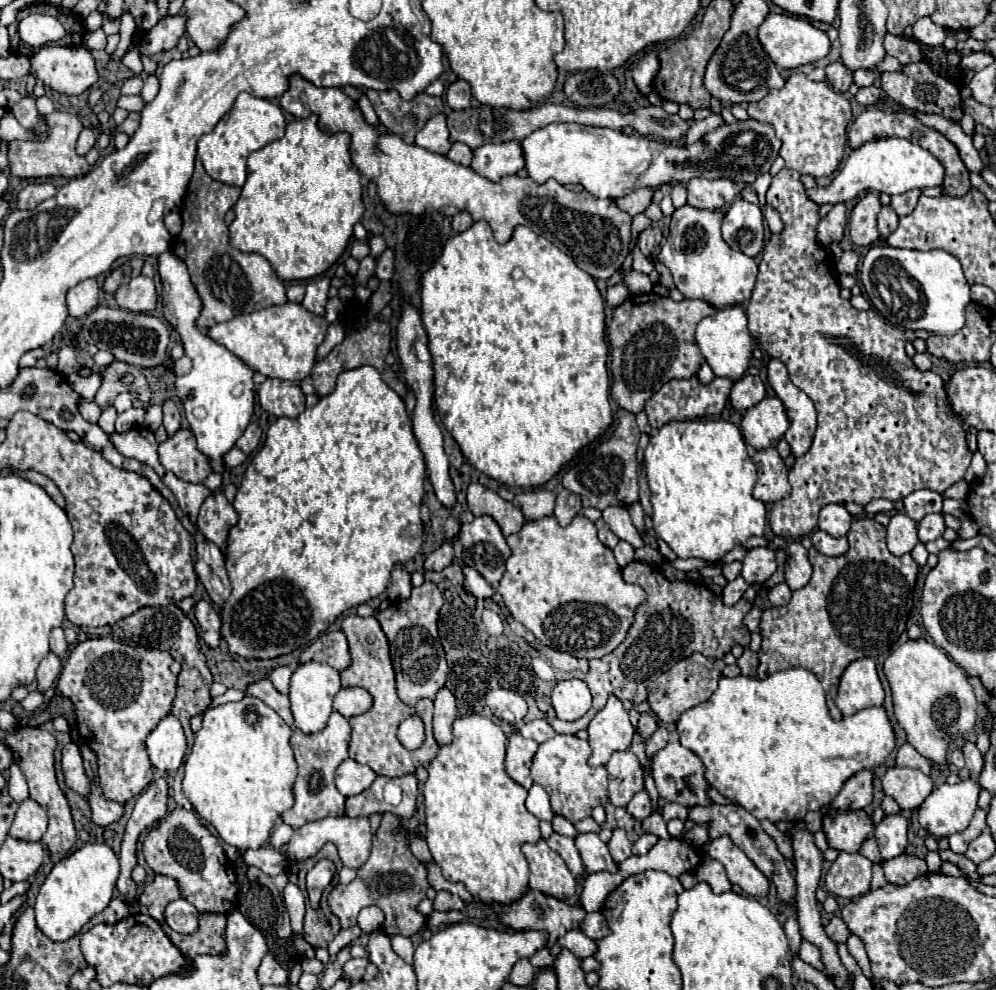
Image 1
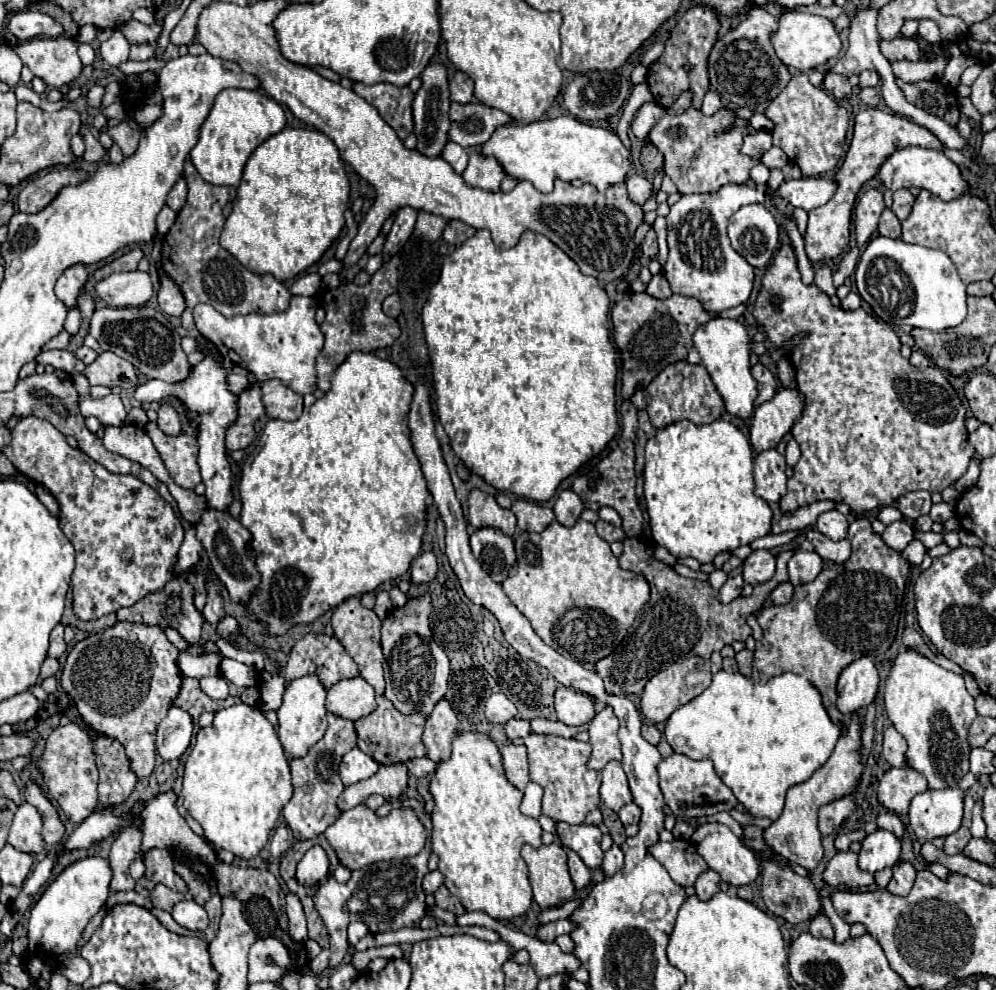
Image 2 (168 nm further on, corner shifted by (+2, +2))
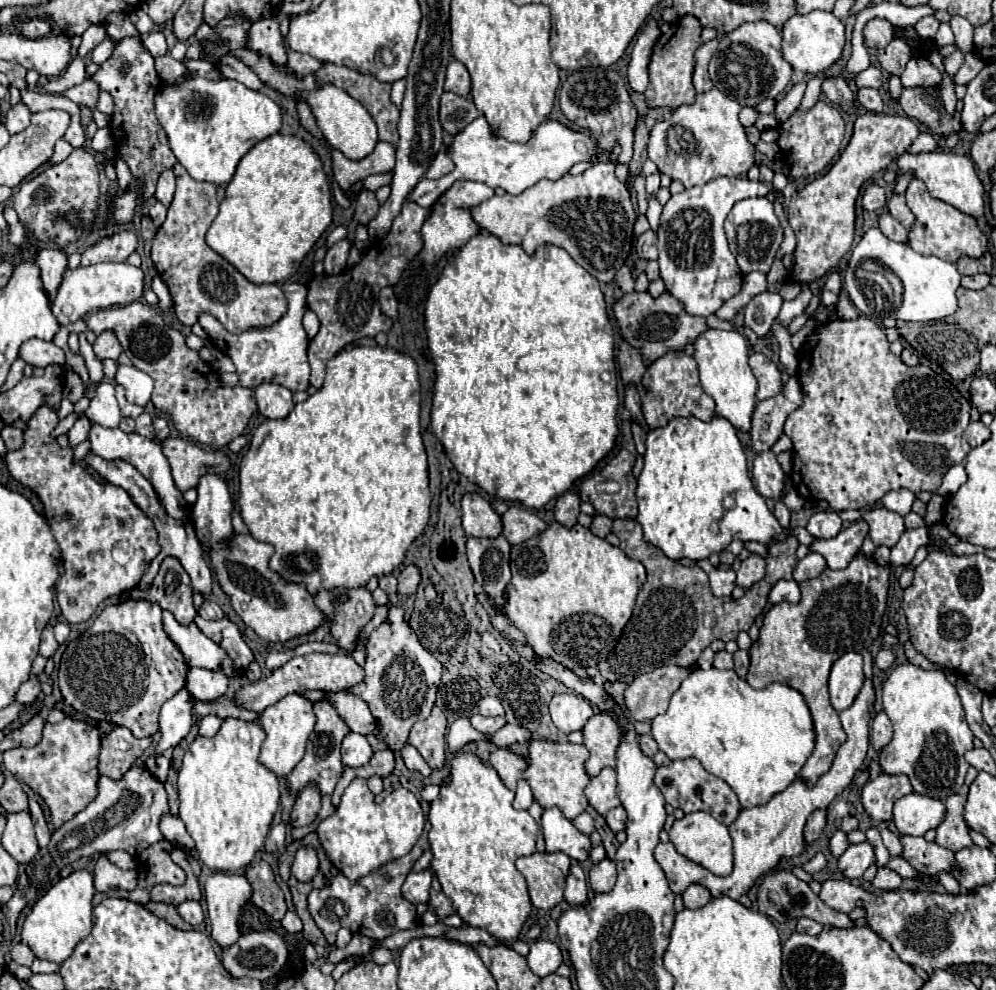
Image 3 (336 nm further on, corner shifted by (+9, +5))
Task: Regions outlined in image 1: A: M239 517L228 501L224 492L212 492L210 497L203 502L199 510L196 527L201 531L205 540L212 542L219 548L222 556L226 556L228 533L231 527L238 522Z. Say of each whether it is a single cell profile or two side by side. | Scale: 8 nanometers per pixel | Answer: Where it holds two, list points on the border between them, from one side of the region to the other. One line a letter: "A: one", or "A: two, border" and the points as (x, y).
A: one

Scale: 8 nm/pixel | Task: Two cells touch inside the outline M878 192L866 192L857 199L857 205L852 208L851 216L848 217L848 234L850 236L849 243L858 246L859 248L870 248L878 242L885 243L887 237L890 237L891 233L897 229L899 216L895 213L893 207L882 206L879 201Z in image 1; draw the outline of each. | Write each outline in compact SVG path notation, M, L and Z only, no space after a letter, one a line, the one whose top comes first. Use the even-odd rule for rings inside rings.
M866 192L857 199L848 217L849 243L859 248L870 248L880 242L878 233L878 214L882 209L878 192Z
M882 206L878 214L878 233L881 242L885 243L887 237L897 229L899 218L893 207Z

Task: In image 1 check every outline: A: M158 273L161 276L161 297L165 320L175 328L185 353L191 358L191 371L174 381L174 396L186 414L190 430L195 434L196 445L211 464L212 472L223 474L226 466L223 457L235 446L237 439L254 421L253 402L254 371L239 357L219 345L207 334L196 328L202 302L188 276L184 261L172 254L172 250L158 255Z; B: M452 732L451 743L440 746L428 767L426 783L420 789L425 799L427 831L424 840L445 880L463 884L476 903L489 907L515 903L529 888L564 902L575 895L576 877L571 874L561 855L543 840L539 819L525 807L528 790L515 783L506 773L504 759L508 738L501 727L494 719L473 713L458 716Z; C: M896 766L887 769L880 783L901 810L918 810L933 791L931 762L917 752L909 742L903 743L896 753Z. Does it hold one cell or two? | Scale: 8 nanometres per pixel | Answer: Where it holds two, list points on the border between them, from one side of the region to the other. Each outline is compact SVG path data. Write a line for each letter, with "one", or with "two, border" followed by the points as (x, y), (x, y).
A: one
B: two, border (542, 838), (521, 846), (529, 869), (527, 884), (530, 887)
C: two, border (896, 766), (918, 768), (929, 776)

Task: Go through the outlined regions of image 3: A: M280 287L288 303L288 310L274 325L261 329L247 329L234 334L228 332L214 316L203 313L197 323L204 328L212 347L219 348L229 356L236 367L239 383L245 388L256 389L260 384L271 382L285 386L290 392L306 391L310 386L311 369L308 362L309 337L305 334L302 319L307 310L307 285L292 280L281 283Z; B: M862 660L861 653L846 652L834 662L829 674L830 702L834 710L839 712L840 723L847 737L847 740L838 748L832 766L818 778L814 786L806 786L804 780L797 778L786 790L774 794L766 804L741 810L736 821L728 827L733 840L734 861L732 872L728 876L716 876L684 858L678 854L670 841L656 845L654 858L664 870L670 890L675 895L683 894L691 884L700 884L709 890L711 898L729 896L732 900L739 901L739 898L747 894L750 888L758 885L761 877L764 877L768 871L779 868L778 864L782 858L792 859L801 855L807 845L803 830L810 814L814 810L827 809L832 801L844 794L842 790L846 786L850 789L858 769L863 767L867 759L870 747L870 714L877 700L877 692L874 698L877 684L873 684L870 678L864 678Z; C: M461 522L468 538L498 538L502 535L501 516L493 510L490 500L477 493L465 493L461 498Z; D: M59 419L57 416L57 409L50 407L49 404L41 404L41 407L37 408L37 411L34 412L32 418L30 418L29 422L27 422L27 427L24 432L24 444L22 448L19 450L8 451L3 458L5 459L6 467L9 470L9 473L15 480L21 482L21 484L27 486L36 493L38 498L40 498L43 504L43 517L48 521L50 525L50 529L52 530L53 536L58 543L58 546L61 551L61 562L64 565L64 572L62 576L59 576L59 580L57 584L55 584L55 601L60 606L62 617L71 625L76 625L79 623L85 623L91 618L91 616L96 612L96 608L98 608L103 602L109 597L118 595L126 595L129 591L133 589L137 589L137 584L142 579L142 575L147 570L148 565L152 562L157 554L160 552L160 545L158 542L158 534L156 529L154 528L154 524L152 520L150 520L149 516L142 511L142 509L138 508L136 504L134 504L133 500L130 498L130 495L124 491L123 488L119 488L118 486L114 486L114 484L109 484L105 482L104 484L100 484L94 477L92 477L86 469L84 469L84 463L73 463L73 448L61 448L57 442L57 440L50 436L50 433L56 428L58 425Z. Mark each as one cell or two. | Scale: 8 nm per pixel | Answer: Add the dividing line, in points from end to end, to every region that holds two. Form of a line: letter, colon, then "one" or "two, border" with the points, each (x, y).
A: one
B: two, border (864, 678), (853, 701), (839, 712)
C: one
D: one

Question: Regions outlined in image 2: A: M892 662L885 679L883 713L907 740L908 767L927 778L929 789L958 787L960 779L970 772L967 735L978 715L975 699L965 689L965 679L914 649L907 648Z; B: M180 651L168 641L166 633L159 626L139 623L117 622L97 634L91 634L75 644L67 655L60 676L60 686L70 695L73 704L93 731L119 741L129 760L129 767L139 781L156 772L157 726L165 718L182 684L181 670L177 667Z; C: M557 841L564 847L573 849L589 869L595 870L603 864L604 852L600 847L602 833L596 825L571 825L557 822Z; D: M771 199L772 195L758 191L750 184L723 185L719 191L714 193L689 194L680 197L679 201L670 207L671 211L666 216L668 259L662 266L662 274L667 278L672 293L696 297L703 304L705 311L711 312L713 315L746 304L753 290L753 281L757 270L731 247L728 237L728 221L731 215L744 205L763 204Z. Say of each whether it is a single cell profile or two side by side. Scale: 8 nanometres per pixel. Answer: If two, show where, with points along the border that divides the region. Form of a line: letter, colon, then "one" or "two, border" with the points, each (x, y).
A: one
B: one
C: one
D: one

